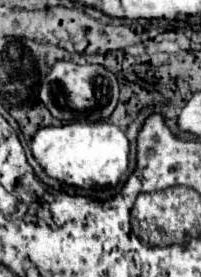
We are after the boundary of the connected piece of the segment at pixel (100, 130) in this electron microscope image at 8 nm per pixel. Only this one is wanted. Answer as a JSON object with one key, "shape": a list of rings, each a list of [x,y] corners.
{"shape":[[[76,122],[66,126],[40,128],[32,138],[30,148],[36,162],[44,168],[48,176],[76,188],[116,186],[122,174],[128,170],[130,142],[126,134],[110,122],[96,122],[96,124]]]}

